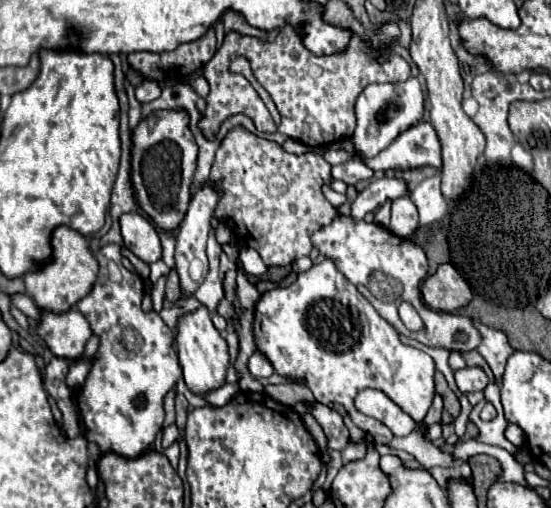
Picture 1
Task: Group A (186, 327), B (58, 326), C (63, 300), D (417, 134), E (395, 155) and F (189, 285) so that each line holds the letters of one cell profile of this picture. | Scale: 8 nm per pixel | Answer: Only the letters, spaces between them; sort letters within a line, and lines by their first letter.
A
B
C
D E
F

